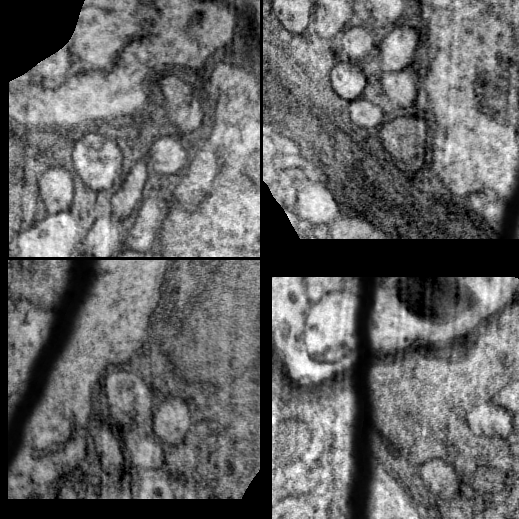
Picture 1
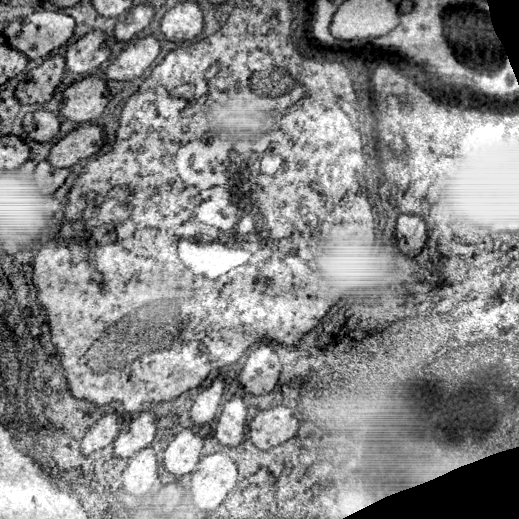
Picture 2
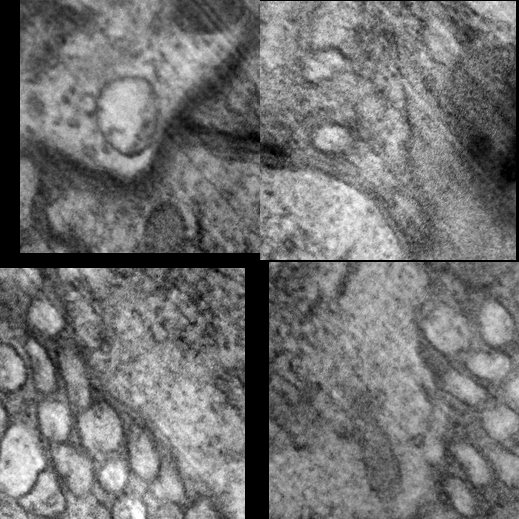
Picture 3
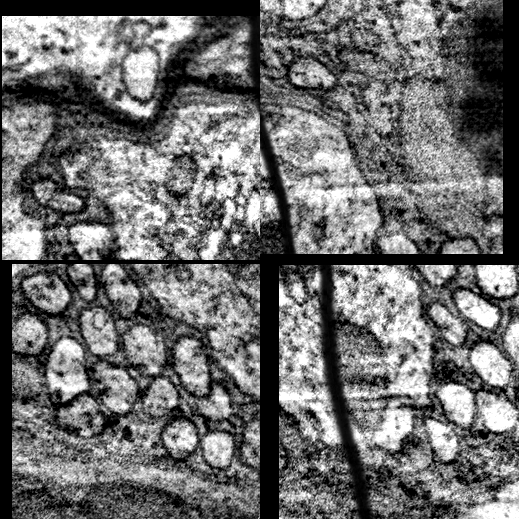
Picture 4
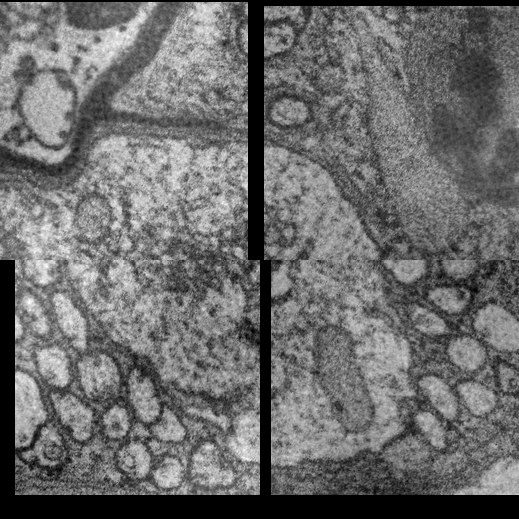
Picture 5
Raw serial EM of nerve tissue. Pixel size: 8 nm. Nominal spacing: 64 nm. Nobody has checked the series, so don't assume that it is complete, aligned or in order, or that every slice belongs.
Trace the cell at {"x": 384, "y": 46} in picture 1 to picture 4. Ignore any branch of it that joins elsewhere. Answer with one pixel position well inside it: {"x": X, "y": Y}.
{"x": 192, "y": 364}

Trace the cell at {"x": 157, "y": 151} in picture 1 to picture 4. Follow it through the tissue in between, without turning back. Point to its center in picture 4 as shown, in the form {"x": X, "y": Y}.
{"x": 93, "y": 243}

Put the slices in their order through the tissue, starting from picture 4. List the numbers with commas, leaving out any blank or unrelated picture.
4, 2, 5, 3, 1

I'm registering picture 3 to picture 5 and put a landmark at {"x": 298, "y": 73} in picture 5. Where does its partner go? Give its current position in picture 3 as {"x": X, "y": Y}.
{"x": 339, "y": 97}

